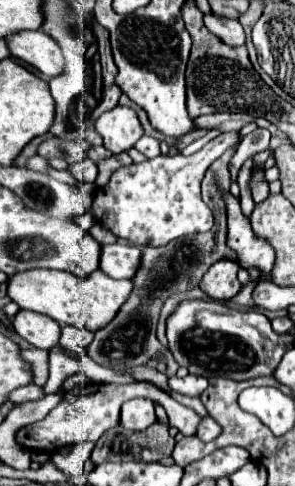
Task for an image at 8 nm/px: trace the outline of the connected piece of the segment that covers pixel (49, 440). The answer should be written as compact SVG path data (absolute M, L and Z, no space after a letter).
M138 381L138 383L128 383L128 385L94 383L92 391L88 395L78 395L74 391L66 391L64 399L42 421L22 427L20 429L22 435L16 433L16 443L28 451L38 451L38 453L54 453L62 447L78 445L84 441L96 443L108 429L114 429L120 425L120 407L122 407L122 403L126 403L128 399L134 399L134 397L146 397L154 403L160 403L166 409L172 427L176 427L184 435L194 435L194 431L198 427L198 419L200 419L198 413L194 413L190 407L184 407L178 401L174 401L168 393L158 389L154 383Z

